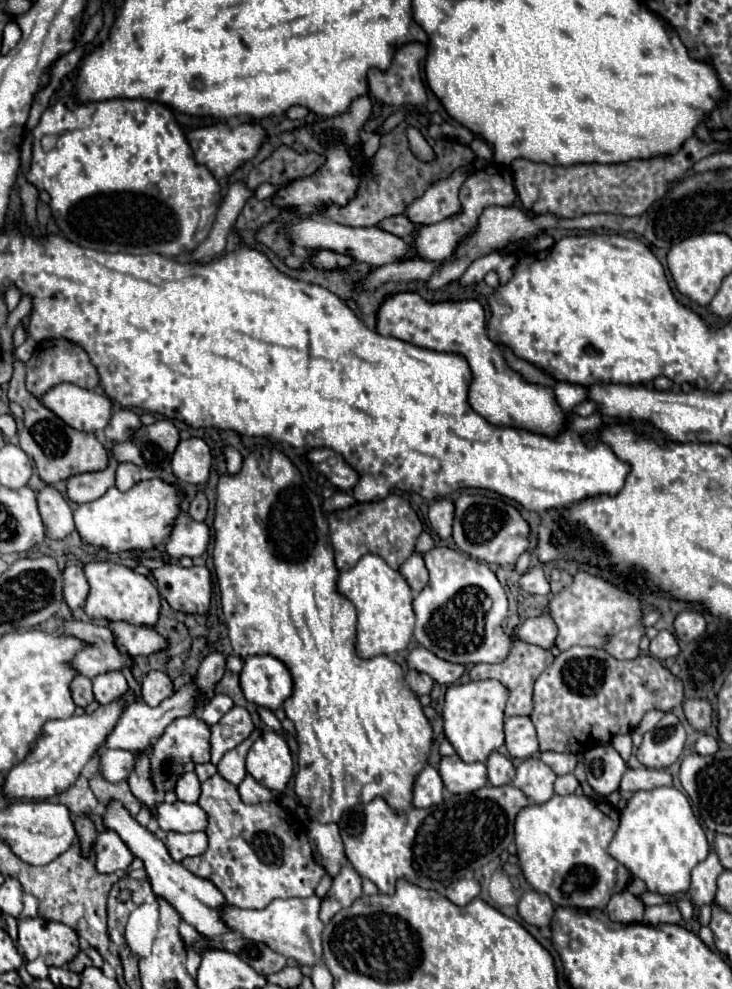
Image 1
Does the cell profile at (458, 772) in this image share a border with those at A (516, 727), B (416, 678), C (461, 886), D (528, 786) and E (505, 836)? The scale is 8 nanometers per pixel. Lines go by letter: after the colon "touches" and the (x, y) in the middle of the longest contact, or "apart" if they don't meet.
A: apart
B: apart
C: apart
D: apart
E: touches (466, 793)

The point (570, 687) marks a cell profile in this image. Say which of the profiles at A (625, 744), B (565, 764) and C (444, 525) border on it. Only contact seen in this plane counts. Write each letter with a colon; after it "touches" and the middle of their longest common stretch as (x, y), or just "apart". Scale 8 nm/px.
A: touches (618, 734)
B: touches (560, 752)
C: apart

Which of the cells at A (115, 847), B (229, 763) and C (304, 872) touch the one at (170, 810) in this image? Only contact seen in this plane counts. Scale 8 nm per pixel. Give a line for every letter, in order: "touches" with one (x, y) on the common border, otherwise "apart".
A: apart
B: apart
C: touches (205, 813)

